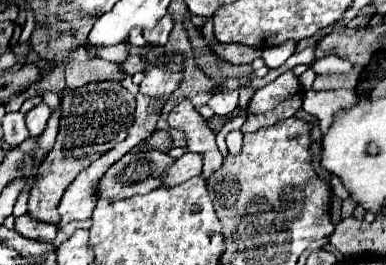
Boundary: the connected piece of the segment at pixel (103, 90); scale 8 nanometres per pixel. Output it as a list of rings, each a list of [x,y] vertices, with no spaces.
[[[91,82],[81,88],[67,90],[61,98],[61,106],[63,114],[55,148],[47,154],[47,160],[41,164],[27,202],[27,216],[31,216],[33,220],[55,224],[59,222],[57,204],[67,186],[83,168],[87,168],[107,150],[123,142],[131,124],[135,124],[135,98],[117,82]]]

